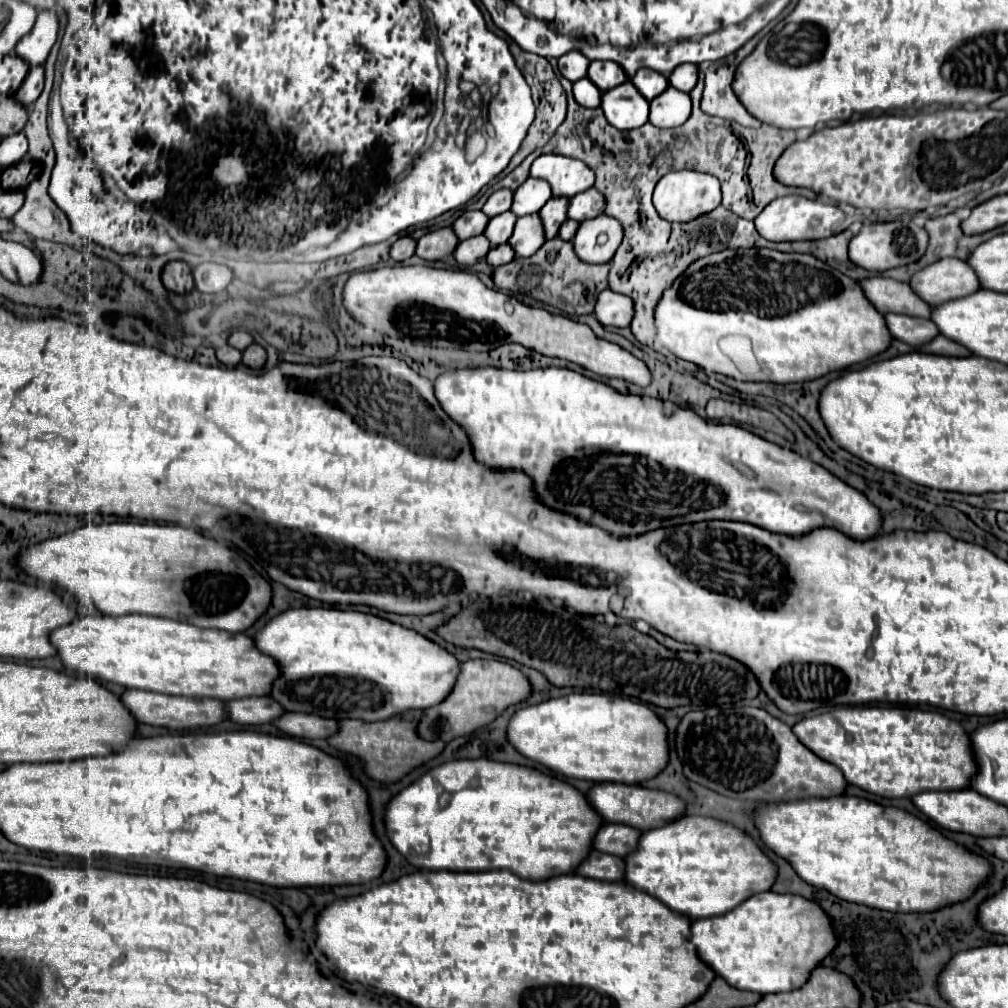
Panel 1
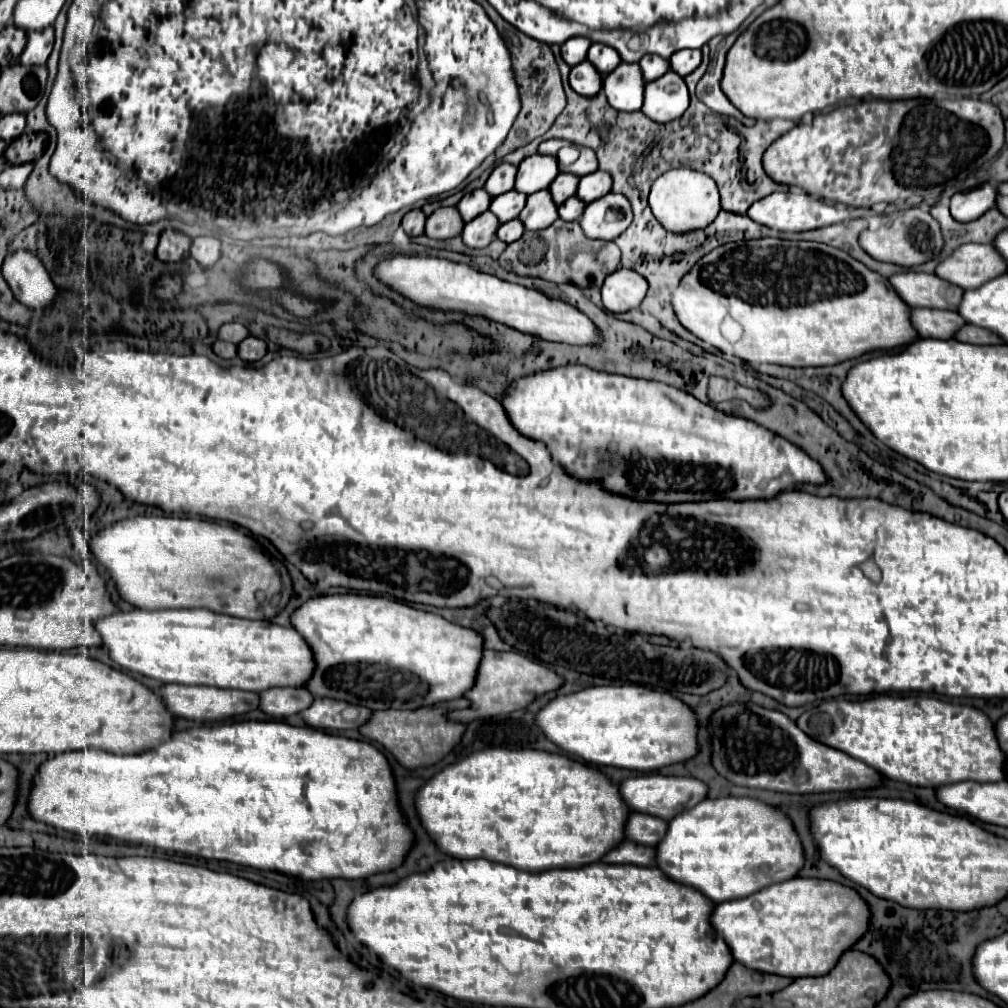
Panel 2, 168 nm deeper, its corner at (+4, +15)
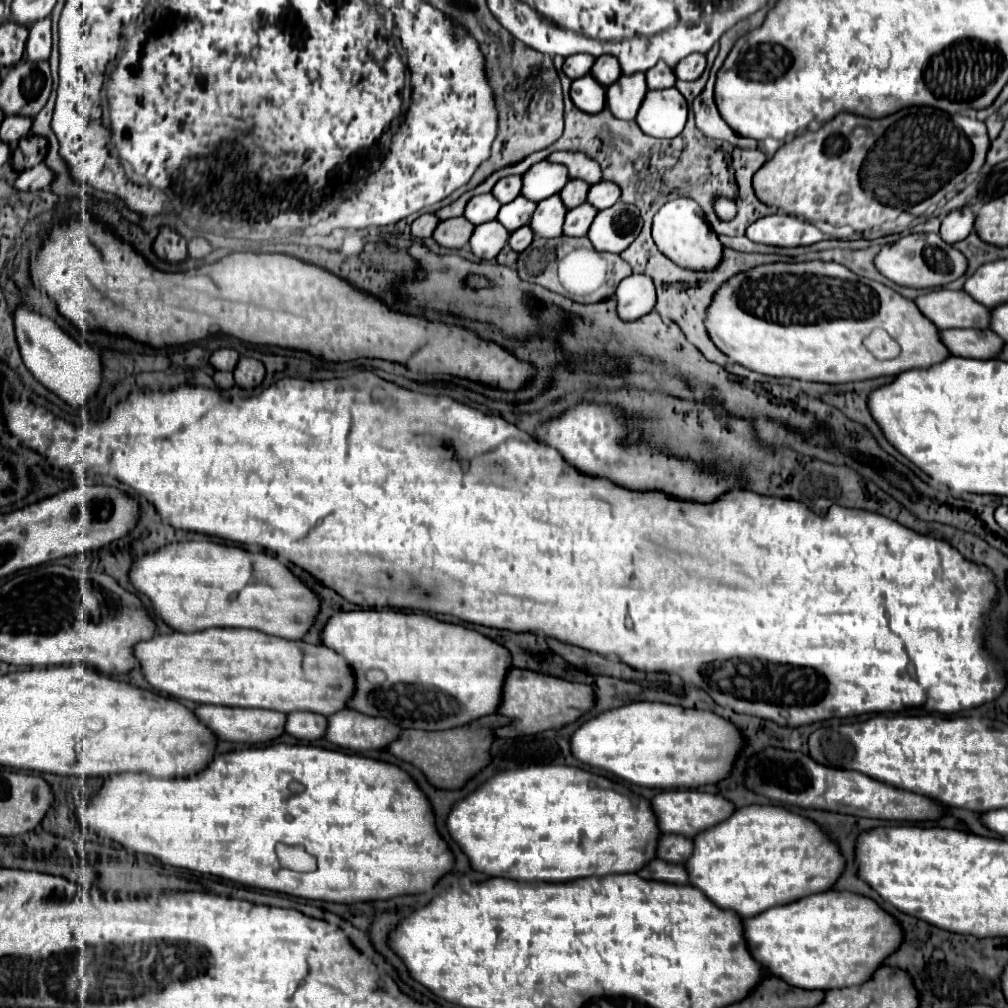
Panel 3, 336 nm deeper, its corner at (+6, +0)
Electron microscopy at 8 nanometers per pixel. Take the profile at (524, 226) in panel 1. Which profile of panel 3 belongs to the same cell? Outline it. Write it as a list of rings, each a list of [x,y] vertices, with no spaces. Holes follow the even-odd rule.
[[[554,194],[550,198],[544,198],[530,222],[530,228],[534,230],[536,236],[542,238],[554,238],[554,236],[562,236],[562,224],[564,224],[564,216],[566,216],[566,206],[562,204],[560,194]]]

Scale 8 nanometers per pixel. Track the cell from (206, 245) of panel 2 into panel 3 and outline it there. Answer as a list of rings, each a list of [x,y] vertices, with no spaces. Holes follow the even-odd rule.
[[[202,236],[192,238],[192,240],[188,242],[188,254],[190,254],[192,258],[204,258],[210,250],[212,250],[212,246],[210,246],[208,240],[202,238]]]

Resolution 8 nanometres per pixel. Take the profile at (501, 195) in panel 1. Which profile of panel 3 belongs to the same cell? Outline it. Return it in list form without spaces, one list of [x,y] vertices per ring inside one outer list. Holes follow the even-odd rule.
[[[506,176],[506,178],[500,178],[500,182],[496,182],[496,186],[492,188],[492,194],[502,204],[508,204],[520,194],[520,190],[522,190],[522,176]]]

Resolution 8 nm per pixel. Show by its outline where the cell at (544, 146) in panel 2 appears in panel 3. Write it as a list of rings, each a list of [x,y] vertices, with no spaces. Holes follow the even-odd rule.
[[[570,150],[554,152],[548,156],[548,160],[564,164],[570,172],[570,178],[582,178],[582,180],[588,180],[590,184],[596,184],[602,180],[600,164],[590,156],[586,156],[584,152],[570,152]]]

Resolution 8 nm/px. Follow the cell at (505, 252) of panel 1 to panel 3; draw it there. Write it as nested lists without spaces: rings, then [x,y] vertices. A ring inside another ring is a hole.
[[[522,226],[522,228],[518,228],[518,230],[514,230],[512,234],[510,234],[510,248],[512,250],[516,250],[516,252],[522,252],[522,250],[526,250],[530,244],[532,244],[532,240],[534,240],[534,232],[532,232],[532,228],[530,226]]]

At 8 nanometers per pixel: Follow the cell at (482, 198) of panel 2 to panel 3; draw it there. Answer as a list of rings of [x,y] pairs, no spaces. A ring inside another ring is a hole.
[[[480,194],[480,196],[474,196],[474,198],[468,202],[464,216],[466,216],[472,224],[478,226],[478,224],[490,222],[492,218],[496,218],[500,206],[502,206],[502,204],[500,204],[492,194]]]

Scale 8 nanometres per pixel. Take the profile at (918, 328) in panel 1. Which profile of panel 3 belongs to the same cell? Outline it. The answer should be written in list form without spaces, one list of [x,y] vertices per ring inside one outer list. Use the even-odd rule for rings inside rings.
[[[942,330],[942,342],[954,356],[962,358],[996,358],[1004,340],[992,330]]]

